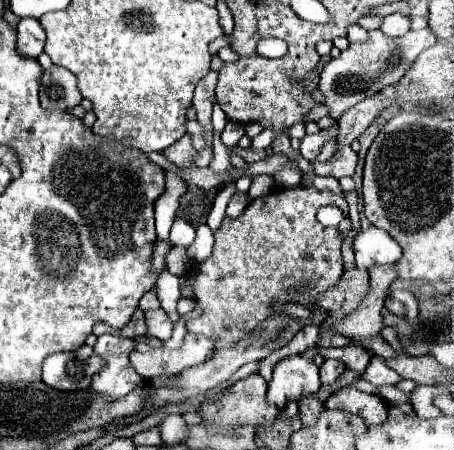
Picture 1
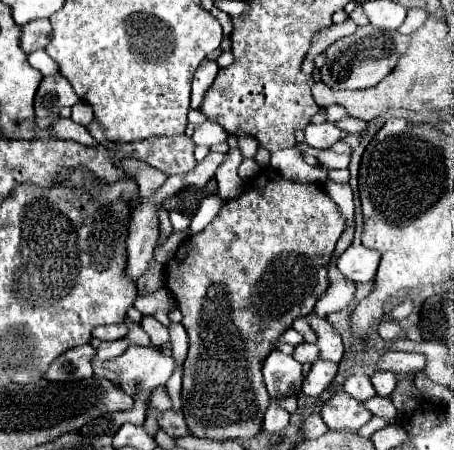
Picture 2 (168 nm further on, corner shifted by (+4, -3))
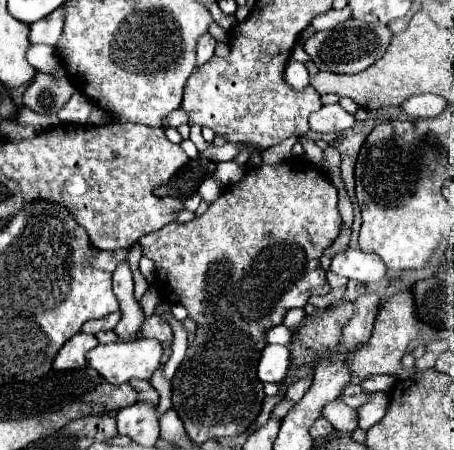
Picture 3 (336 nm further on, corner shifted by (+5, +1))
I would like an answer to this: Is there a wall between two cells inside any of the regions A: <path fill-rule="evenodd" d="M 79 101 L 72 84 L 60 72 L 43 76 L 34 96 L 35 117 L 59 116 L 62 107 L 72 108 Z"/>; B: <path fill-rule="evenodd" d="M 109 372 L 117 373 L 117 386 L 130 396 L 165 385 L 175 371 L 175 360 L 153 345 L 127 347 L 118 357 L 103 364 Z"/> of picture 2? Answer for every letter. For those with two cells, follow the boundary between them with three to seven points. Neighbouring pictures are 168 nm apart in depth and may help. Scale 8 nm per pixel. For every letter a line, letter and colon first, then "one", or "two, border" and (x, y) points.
A: one
B: one

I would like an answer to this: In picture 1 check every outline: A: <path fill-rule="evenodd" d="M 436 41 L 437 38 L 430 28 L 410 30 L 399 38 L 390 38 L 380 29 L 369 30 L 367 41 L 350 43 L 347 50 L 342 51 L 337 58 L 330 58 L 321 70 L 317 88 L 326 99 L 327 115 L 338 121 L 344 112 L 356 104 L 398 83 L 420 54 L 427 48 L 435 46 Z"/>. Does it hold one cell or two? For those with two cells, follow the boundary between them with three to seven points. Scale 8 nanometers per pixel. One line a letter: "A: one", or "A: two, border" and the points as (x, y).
A: one

